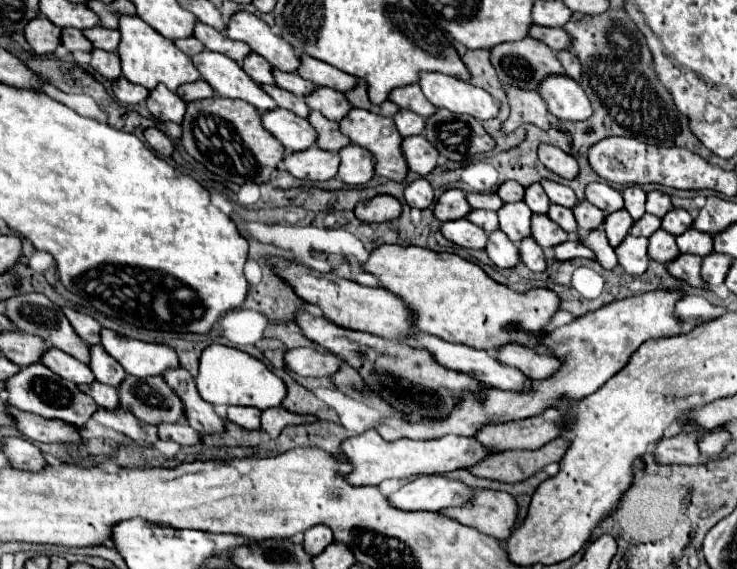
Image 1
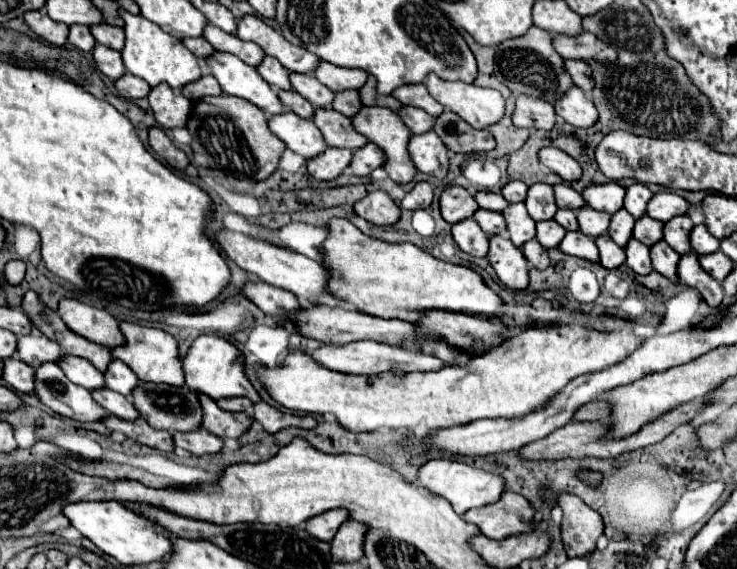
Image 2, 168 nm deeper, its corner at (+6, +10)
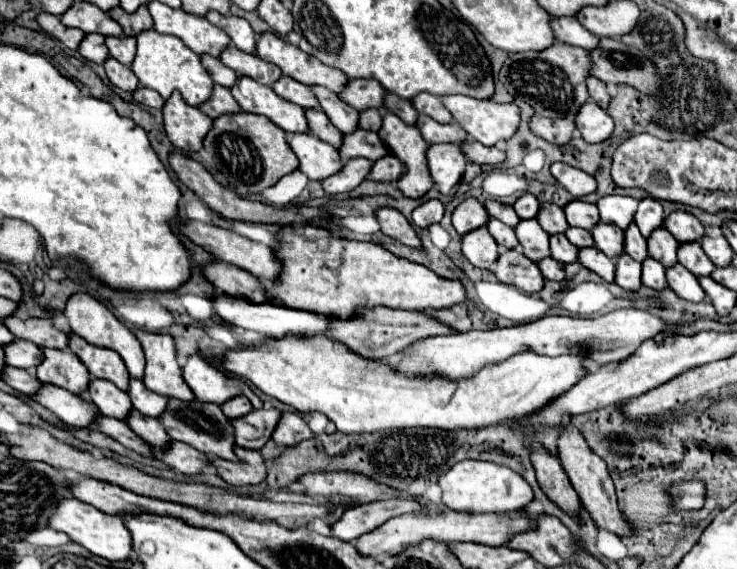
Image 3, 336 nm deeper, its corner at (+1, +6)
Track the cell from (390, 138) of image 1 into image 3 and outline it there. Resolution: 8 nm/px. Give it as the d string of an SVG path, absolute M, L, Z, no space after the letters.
M394 113L384 115L384 125L378 135L406 165L406 173L398 181L400 191L412 199L424 197L434 185L426 161L426 151L430 145L422 139L416 127L402 123Z

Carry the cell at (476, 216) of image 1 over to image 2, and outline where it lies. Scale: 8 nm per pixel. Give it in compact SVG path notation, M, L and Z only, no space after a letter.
M477 209L477 211L473 213L473 219L481 225L481 229L483 229L487 235L497 235L497 233L501 233L501 229L505 229L505 219L501 217L501 213Z

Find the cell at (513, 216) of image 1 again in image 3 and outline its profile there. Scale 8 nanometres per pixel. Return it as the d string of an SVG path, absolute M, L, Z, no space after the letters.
M536 219L534 221L520 221L516 227L516 237L520 241L522 253L530 261L538 263L544 257L550 257L550 245L548 245L550 235L540 227L540 223Z

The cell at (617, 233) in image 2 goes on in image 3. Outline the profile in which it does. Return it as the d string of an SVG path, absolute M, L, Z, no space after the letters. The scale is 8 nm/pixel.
M630 225L630 229L626 229L626 253L638 263L642 263L648 257L646 239L642 237L636 225Z

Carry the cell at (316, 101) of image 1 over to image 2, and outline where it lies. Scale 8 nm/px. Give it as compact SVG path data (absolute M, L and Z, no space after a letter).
M347 89L347 91L339 91L333 95L333 109L347 115L347 117L353 117L357 113L357 109L361 109L361 101L359 101L359 93L353 91L353 89Z

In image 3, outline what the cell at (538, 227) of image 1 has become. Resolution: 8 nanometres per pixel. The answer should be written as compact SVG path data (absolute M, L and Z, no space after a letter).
M564 235L550 237L550 251L552 251L552 257L564 265L578 261L578 247L570 245L570 241L566 241Z

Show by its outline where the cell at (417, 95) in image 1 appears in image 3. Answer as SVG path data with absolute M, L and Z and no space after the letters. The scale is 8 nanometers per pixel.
M420 93L412 99L412 105L424 113L424 115L430 115L432 119L436 119L438 123L450 123L452 117L450 117L450 111L444 107L442 99L436 97L436 95L430 95L430 93Z

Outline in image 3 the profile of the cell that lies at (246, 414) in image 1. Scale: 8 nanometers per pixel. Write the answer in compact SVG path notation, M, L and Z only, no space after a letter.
M238 395L238 397L230 399L230 401L226 401L226 403L222 405L222 411L226 413L228 419L234 421L234 419L240 419L240 417L244 417L246 413L250 413L250 411L252 411L252 403L248 401L248 397Z

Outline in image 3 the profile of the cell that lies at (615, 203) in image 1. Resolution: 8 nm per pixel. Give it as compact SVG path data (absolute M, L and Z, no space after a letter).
M604 197L598 201L600 219L602 223L612 223L620 229L628 229L628 225L634 221L634 213L638 209L638 201L632 197Z

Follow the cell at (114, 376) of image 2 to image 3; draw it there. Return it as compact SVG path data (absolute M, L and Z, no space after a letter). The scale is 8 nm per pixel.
M130 379L128 395L130 395L136 411L140 411L142 415L148 415L148 417L156 417L156 419L164 413L166 403L168 403L168 399L164 395L158 395L154 391L146 389L146 385L138 379Z

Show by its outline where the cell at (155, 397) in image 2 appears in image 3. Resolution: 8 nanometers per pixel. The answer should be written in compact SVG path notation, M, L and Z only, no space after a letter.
M170 399L168 401L168 407L166 407L166 413L160 417L164 427L166 427L166 433L170 433L170 437L174 441L180 441L180 443L186 443L210 457L218 457L218 459L226 459L226 461L238 461L236 453L234 453L234 427L230 423L230 419L222 413L220 405L216 403L204 403L204 401L190 401L190 403L184 403L184 401L174 401Z

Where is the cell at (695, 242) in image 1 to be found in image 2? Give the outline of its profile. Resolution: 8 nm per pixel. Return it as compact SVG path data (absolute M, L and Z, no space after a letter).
M695 225L691 235L689 235L689 241L691 241L691 247L695 253L699 255L705 255L705 253L715 253L719 251L719 239L713 237L705 225Z

